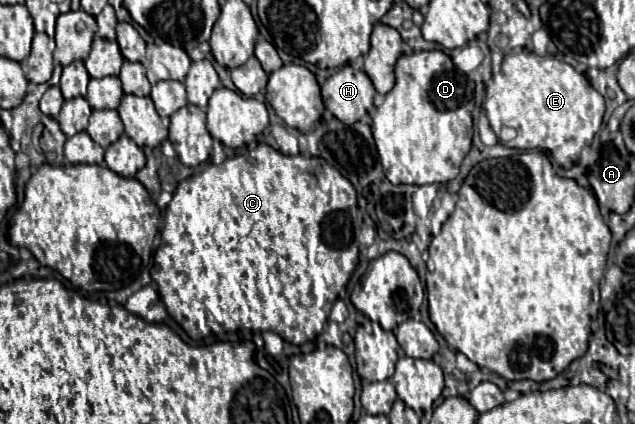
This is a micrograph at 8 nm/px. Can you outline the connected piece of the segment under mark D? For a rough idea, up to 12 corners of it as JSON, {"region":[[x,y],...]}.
{"region":[[442,50],[402,54],[372,119],[392,184],[458,176],[474,84]]}

